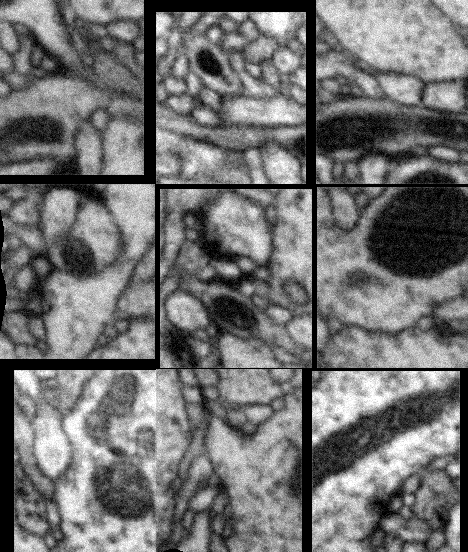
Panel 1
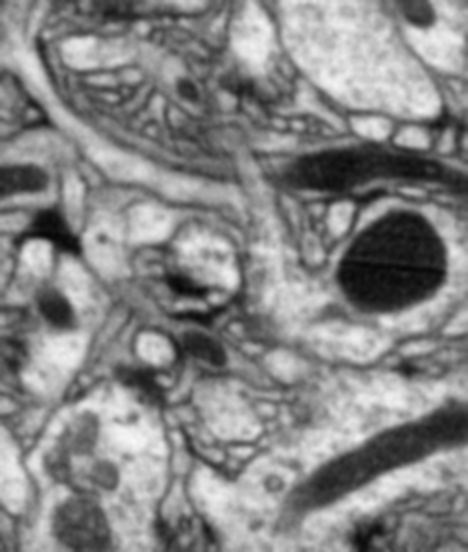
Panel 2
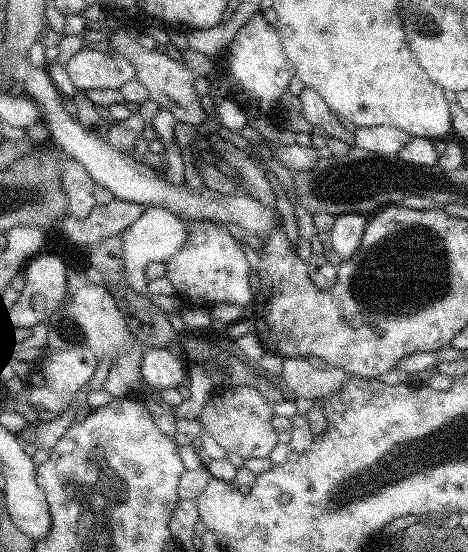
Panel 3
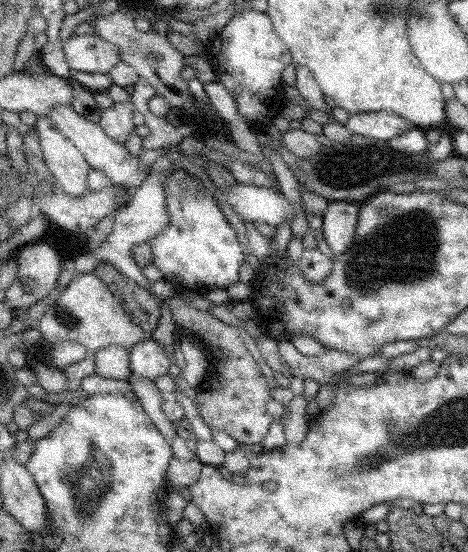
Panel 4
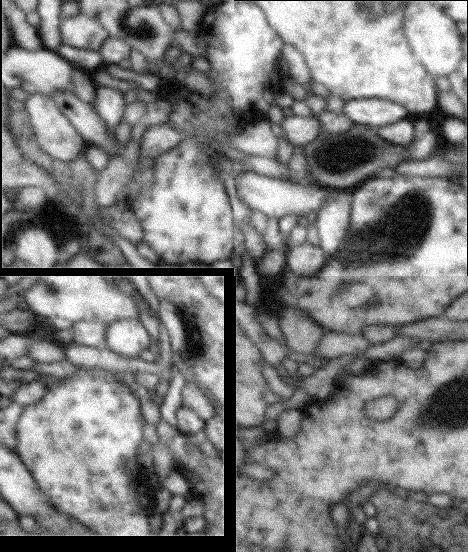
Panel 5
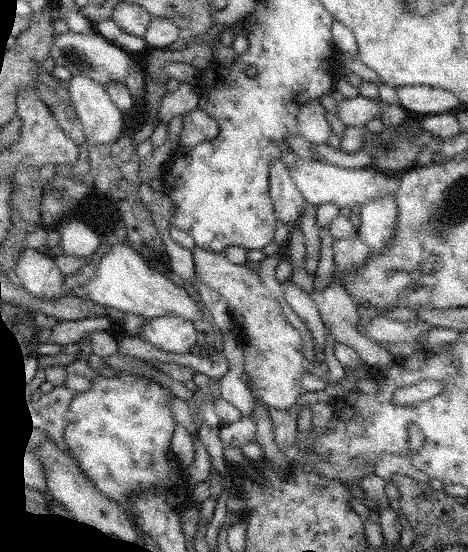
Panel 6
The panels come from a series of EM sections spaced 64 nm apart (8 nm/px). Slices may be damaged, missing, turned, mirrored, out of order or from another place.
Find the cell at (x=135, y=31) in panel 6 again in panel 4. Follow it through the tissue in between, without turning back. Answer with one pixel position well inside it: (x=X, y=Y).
(x=90, y=53)

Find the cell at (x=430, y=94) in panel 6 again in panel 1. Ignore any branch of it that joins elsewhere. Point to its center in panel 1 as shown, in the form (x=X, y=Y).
(x=406, y=89)

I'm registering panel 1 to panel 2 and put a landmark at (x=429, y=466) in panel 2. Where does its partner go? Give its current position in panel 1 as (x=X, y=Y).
(x=449, y=428)

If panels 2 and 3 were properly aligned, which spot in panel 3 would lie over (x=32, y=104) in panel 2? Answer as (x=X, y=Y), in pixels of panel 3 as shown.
(x=39, y=121)

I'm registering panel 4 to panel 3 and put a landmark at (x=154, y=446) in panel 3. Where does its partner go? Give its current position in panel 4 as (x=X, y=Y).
(x=144, y=430)

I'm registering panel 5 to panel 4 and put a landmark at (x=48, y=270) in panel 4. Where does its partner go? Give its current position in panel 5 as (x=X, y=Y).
(x=41, y=247)

